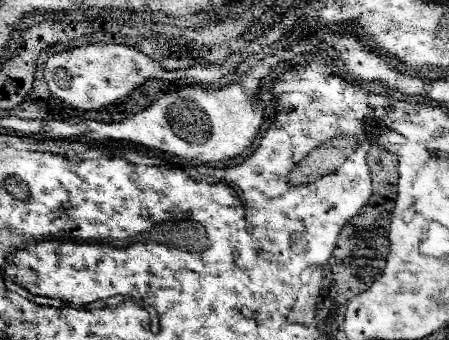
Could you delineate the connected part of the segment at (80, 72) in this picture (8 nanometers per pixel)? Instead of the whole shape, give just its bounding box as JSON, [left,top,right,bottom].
[44,42,176,110]

